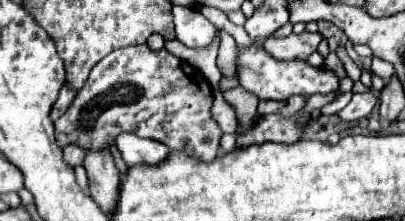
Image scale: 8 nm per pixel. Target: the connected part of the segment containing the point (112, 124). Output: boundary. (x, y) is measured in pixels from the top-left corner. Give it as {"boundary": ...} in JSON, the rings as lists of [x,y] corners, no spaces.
{"boundary":[[[146,43],[122,47],[92,67],[72,107],[56,121],[56,143],[104,151],[116,143],[116,135],[128,131],[138,137],[152,137],[172,151],[186,151],[200,161],[212,161],[224,135],[210,113],[212,101],[210,83],[170,51],[152,51]]]}

